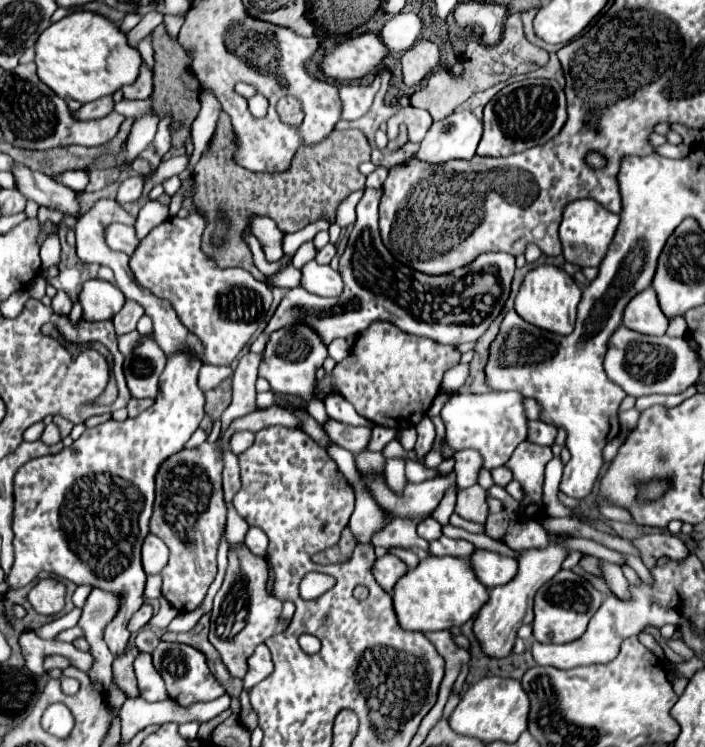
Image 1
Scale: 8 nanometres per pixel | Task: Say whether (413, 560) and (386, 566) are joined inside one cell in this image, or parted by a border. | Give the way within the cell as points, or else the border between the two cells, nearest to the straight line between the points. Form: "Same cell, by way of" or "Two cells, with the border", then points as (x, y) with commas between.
Two cells, with the border (388, 553), (397, 556), (397, 558), (400, 558), (408, 566), (409, 570)

